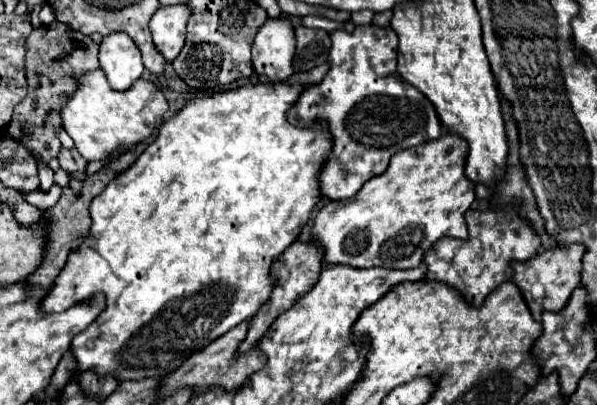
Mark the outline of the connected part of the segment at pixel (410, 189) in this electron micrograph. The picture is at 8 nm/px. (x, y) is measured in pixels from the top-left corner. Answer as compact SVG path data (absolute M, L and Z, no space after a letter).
M445 132L443 138L425 142L417 148L409 148L405 152L397 152L393 156L385 174L369 180L363 188L351 196L349 200L329 202L325 204L313 222L313 240L325 250L327 264L349 264L355 268L413 268L413 252L429 250L441 236L451 238L467 238L465 212L471 208L475 200L475 184L465 176L465 160L467 160L467 144L453 132Z

